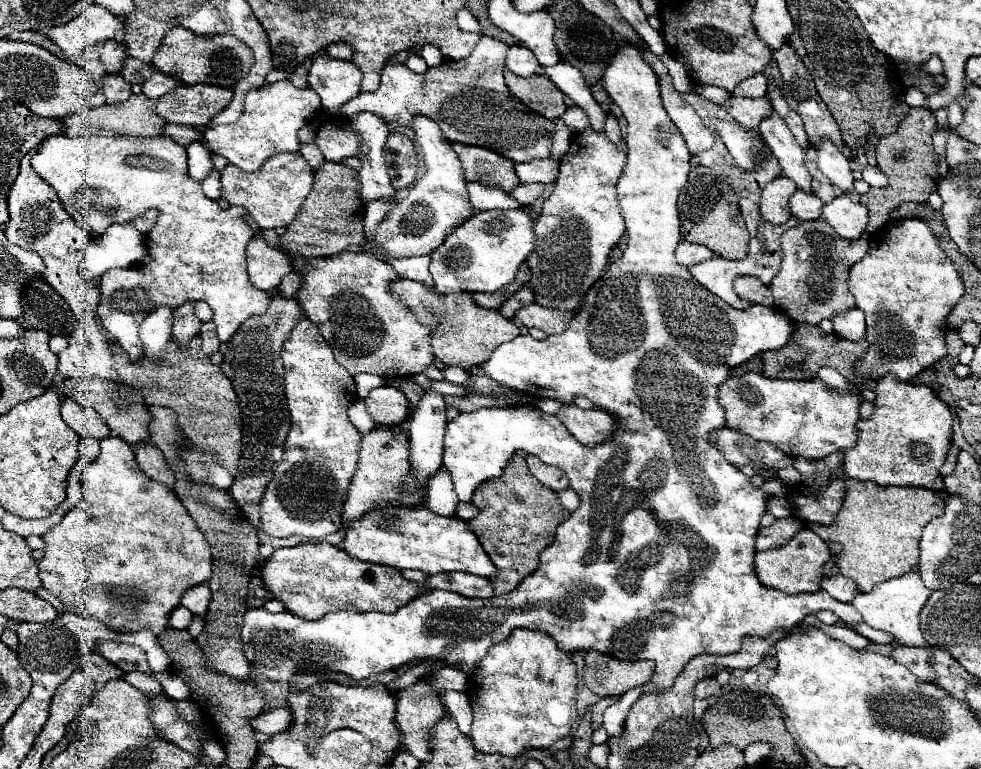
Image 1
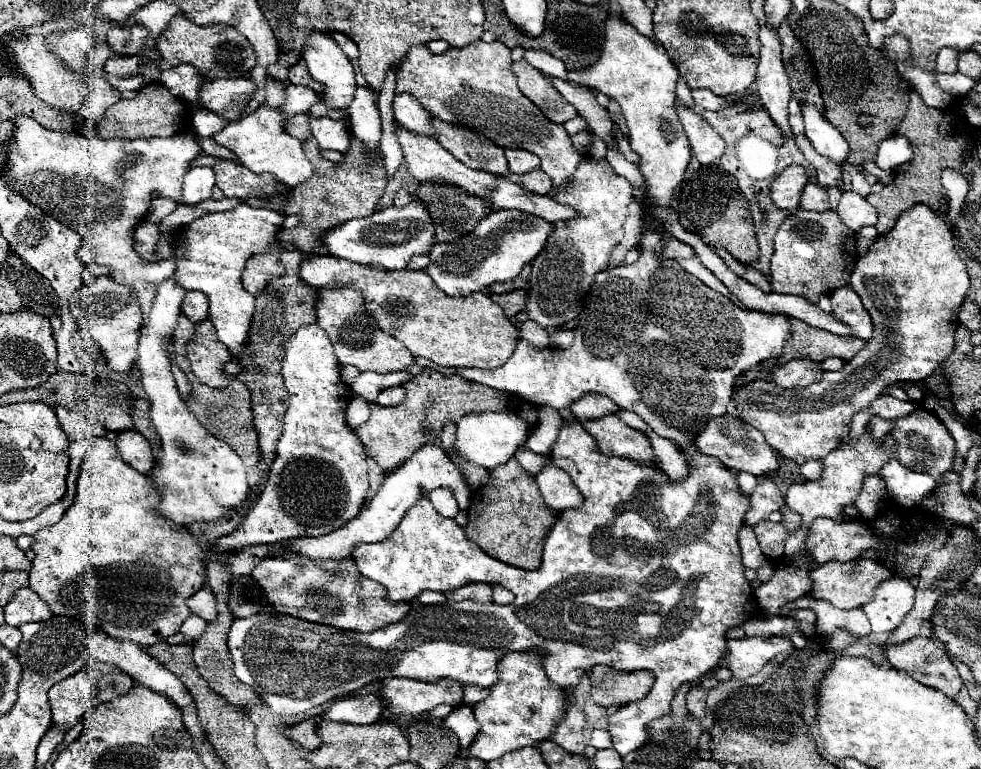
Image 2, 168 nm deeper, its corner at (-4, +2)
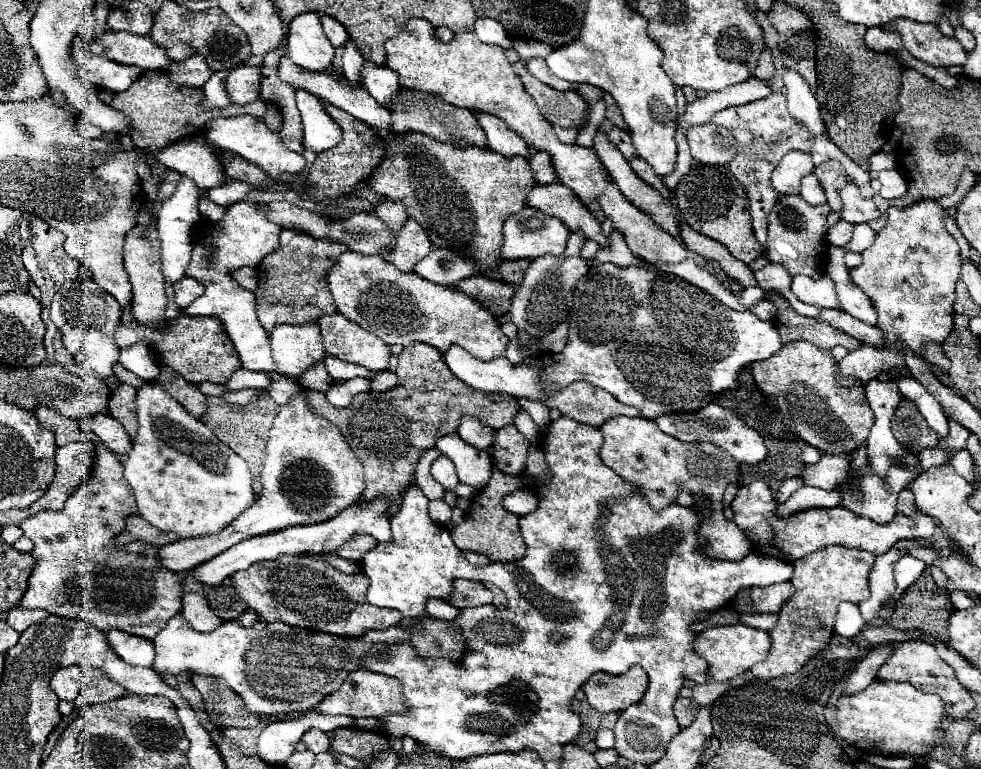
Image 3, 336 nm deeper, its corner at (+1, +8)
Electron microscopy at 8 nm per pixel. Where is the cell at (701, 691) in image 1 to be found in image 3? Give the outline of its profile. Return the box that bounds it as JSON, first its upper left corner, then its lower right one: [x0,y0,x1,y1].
[674,697,700,727]

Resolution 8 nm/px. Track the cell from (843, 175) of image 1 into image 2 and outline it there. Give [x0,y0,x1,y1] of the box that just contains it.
[799,103,849,163]

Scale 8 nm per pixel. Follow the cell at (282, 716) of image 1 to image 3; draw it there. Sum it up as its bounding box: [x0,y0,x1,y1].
[302,729,330,753]

